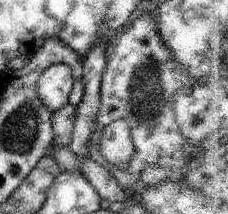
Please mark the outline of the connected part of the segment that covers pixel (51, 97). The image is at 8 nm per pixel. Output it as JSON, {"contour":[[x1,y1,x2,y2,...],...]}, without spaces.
{"contour":[[62,63,52,65,39,79,36,95,53,113,64,107,73,89,72,69]]}

